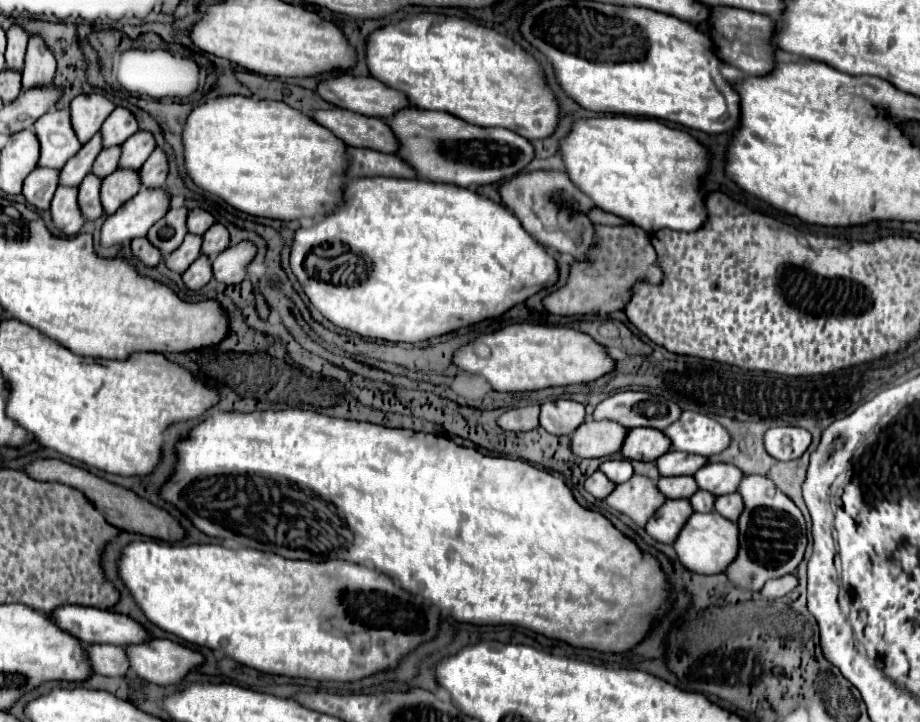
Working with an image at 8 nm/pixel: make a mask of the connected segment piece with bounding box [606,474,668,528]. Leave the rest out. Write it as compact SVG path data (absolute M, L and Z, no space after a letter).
M634 474L628 482L616 486L616 490L606 498L606 504L614 510L630 516L638 526L646 526L652 514L666 502L664 494L656 488L656 480L648 476Z

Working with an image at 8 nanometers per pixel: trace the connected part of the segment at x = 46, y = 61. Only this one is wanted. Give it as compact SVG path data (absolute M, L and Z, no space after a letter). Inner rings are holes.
M36 34L30 36L22 70L22 90L50 84L54 80L54 70L56 70L56 60L54 54L48 50L46 42Z

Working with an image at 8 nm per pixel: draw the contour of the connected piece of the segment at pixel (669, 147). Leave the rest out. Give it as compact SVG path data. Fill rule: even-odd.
M604 116L576 120L572 132L562 140L560 154L566 162L566 172L572 182L594 200L594 204L610 214L616 214L640 228L654 234L662 228L696 232L700 224L706 224L706 206L700 192L700 182L710 170L708 150L688 132L670 128L652 118L632 118L632 116Z

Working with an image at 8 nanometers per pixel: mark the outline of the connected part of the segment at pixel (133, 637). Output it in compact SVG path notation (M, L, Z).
M62 606L56 612L50 614L56 624L70 632L72 636L84 640L86 644L116 644L116 646L124 646L124 644L140 644L140 640L148 640L150 632L148 628L144 628L142 624L138 624L136 620L132 620L130 616L112 612L112 610L100 610L100 608L84 608L84 606Z

